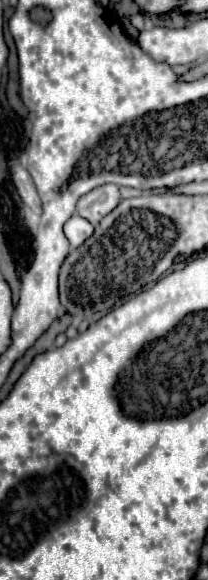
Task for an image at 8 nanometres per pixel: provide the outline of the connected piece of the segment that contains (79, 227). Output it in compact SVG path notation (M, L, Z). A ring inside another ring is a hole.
M73 215L67 223L65 223L65 235L71 243L71 247L79 247L85 239L89 239L89 235L93 235L93 225L79 217L79 215Z

